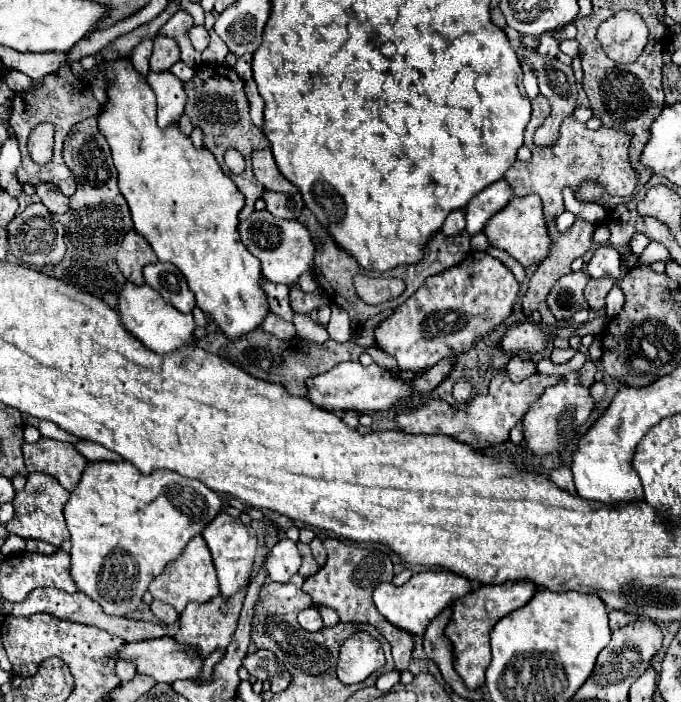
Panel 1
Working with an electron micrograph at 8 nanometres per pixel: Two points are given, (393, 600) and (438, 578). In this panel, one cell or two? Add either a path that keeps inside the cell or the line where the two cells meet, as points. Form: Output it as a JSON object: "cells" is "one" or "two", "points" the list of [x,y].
{"cells":"one","points":[[409,605]]}

